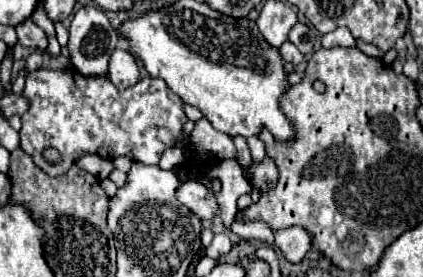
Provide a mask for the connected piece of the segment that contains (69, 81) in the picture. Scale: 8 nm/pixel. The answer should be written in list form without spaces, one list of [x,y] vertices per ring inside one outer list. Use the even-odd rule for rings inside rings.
[[[71,68],[55,72],[37,70],[27,76],[23,96],[29,98],[31,108],[21,116],[21,148],[49,176],[65,174],[73,160],[83,154],[99,154],[103,158],[129,156],[131,160],[157,164],[161,148],[175,144],[181,126],[187,122],[183,112],[185,102],[175,96],[161,78],[151,76],[141,78],[131,88],[117,90],[107,76],[83,76]],[[45,146],[59,150],[61,160],[57,164],[49,164],[43,158]],[[141,150],[151,154],[141,154]]]

